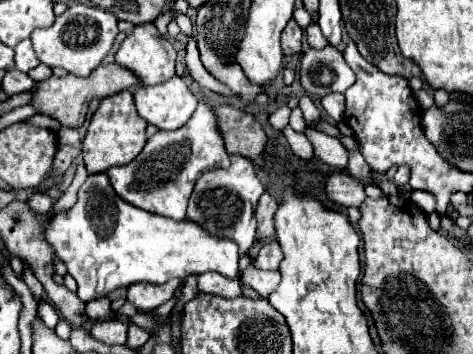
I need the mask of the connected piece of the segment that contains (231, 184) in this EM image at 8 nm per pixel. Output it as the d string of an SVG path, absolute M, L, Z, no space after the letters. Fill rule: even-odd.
M233 154L229 168L209 170L197 180L191 200L189 200L187 218L195 220L197 224L201 224L207 232L215 236L235 240L239 244L239 252L247 254L249 248L255 244L255 230L257 230L255 206L263 192L265 188L257 180L253 164L247 158Z

